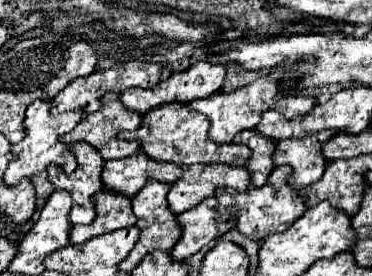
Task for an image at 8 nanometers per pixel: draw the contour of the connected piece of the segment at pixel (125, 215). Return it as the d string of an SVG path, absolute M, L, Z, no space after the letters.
M106 188L94 196L96 196L98 214L96 214L94 222L88 226L84 226L84 224L72 226L72 232L70 232L72 244L82 244L94 236L114 232L118 228L134 226L138 220L132 212L132 200L128 196L124 196L124 194L118 196L118 192L112 192Z

